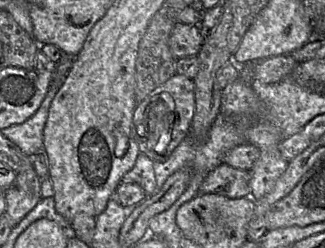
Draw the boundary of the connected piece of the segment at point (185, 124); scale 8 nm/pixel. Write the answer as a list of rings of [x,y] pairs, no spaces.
[[[175,74],[164,84],[154,89],[145,98],[150,99],[151,105],[162,93],[169,94],[175,104],[175,120],[172,128],[171,141],[165,151],[165,155],[170,155],[190,134],[195,112],[194,80]]]

